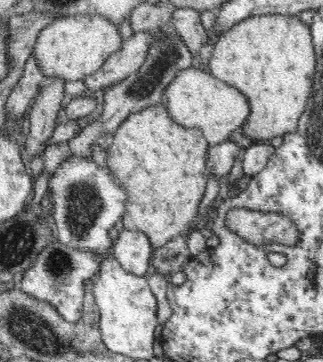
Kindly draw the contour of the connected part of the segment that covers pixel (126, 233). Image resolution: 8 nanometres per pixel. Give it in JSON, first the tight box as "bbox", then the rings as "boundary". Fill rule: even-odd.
{"bbox":[112,229,152,277],"boundary":[[[124,229],[112,242],[112,257],[131,274],[143,277],[151,271],[152,246],[144,232]]]}

